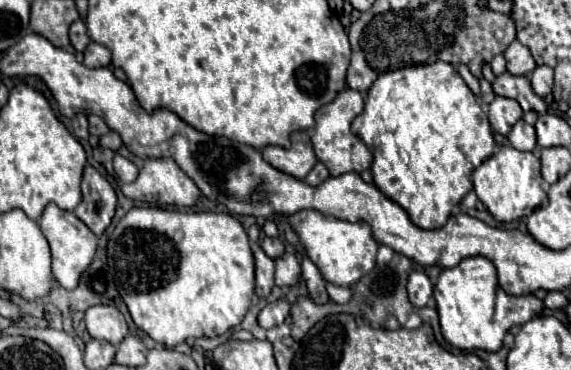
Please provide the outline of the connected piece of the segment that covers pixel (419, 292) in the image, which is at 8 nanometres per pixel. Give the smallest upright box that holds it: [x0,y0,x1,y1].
[407,272,433,308]

